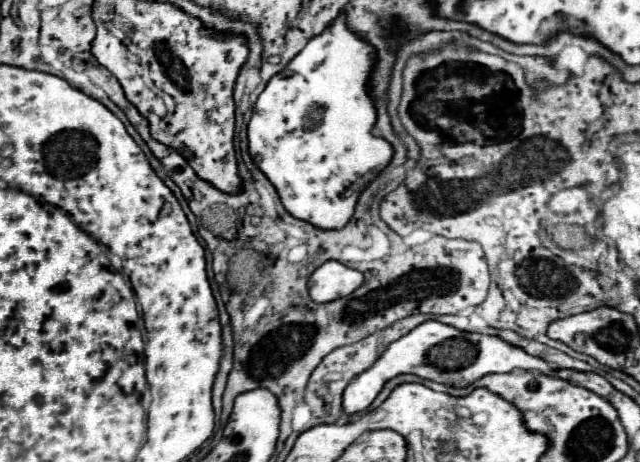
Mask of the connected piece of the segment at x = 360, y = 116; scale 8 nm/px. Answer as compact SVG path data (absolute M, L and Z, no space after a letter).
M337 18L325 34L311 38L307 46L289 62L289 66L273 76L267 88L259 94L253 116L249 120L249 154L255 166L275 186L285 210L315 228L343 228L355 210L357 198L389 162L393 148L387 140L373 136L377 120L375 106L367 96L367 76L375 60L373 48L347 30L345 18Z

